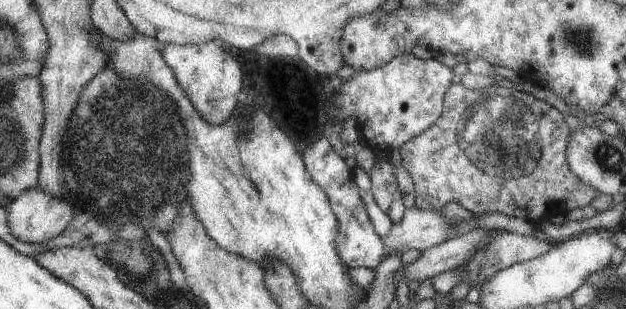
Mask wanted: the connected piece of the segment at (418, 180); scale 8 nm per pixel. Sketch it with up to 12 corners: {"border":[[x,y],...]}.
{"border":[[450,84],[399,146],[414,207],[535,224],[598,194],[538,96]]}

